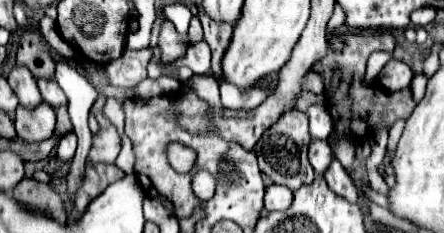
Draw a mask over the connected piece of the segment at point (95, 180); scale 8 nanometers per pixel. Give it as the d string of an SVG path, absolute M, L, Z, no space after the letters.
M88 164L86 166L86 176L84 176L84 184L78 190L78 198L76 198L76 210L80 214L84 214L84 210L88 208L88 204L100 196L100 192L106 190L108 184L112 184L114 180L122 178L124 172L114 166L114 164Z

